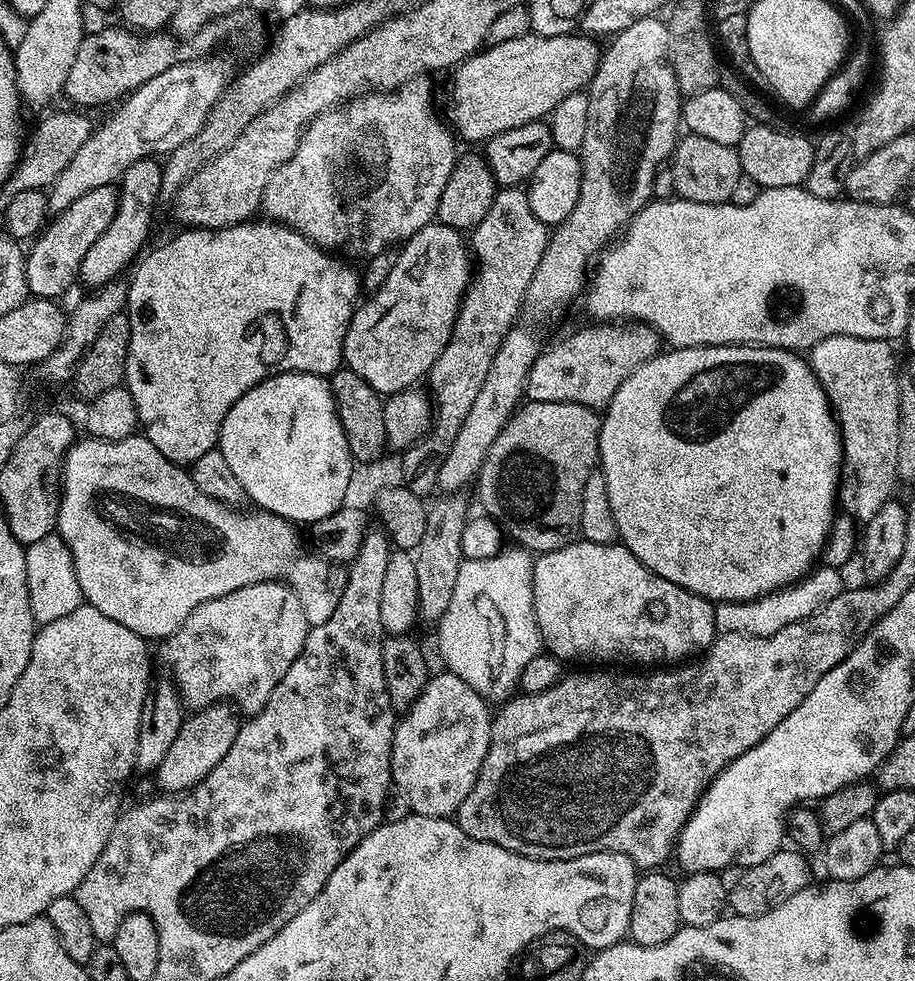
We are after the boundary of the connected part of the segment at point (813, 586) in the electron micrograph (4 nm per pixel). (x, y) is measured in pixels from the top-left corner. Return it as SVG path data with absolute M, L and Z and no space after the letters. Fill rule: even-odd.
M819 568L809 572L804 579L787 587L779 588L776 592L767 592L764 596L757 597L756 600L729 600L717 603L715 605L717 633L737 632L751 636L769 636L778 634L778 630L782 630L782 626L790 626L794 622L814 614L814 610L818 610L826 602L830 602L830 598L837 596L846 587L846 581L840 577L838 569Z

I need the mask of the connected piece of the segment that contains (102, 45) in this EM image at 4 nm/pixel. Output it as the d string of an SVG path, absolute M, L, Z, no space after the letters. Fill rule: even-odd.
M123 26L115 27L89 31L78 46L78 54L74 54L74 66L70 66L70 74L66 74L64 83L63 95L68 96L72 103L69 105L88 110L84 108L96 108L111 100L119 101L139 84L162 74L171 64L177 63L177 41L171 35L144 34L138 37L137 33Z

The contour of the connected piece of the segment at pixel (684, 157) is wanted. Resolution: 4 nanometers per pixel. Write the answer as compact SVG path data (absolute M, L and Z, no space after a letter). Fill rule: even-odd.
M684 134L676 141L670 157L673 172L673 190L682 200L699 204L726 204L732 199L734 185L742 175L740 153L736 148L722 146L710 138Z

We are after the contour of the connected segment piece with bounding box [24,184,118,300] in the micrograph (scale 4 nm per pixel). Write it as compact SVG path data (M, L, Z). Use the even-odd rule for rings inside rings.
M112 184L98 186L90 194L82 194L78 202L70 202L66 210L55 213L45 223L42 231L27 245L24 258L26 286L33 297L41 300L56 300L71 284L77 283L82 258L86 250L102 238L116 213L118 192Z

